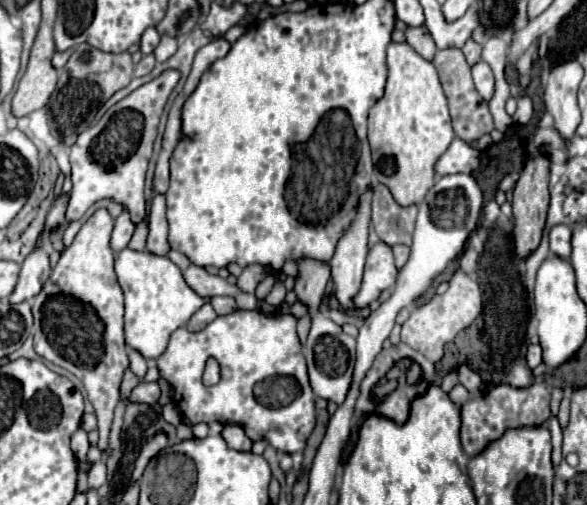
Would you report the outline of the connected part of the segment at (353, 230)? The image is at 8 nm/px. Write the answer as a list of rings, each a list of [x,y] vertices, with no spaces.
[[[371,190],[365,192],[359,200],[359,210],[357,210],[357,218],[355,222],[347,228],[347,232],[341,236],[337,250],[329,262],[331,266],[331,278],[333,278],[333,286],[335,286],[335,298],[341,306],[343,312],[347,312],[349,316],[357,316],[357,318],[367,318],[371,314],[369,306],[355,306],[355,294],[359,292],[361,280],[363,280],[363,266],[365,266],[365,258],[367,258],[367,228],[369,228],[369,220],[371,220]]]

